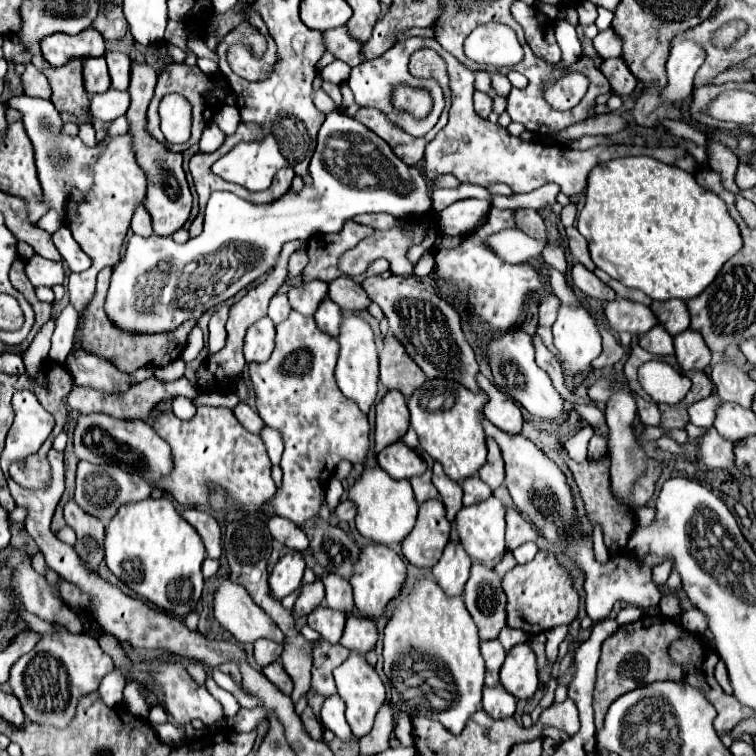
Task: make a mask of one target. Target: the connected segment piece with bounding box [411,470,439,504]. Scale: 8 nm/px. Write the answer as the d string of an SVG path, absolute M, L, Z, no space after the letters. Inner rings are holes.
M427 470L421 476L413 476L411 486L413 486L413 492L415 492L417 504L423 504L425 500L431 500L431 498L439 496L437 490L435 490L435 486L431 484L431 470Z

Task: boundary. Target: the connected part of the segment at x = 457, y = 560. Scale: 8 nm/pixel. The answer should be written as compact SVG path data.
M447 542L441 560L433 566L437 582L433 578L419 578L409 594L399 596L383 640L383 670L391 684L391 704L411 716L437 720L451 734L461 734L469 716L477 712L485 678L477 626L465 610L463 596L457 596L463 594L469 568L471 558L465 554L465 548L459 542Z

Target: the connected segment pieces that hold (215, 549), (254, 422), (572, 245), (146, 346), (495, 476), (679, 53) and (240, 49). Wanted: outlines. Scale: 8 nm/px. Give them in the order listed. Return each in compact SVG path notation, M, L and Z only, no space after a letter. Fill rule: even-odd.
M185 510L183 518L197 530L197 534L201 536L207 556L209 558L219 558L221 556L221 528L215 520L213 514L203 512L203 510Z
M239 402L235 408L233 408L233 412L235 412L235 416L237 416L237 420L245 426L245 428L249 428L251 432L261 432L261 428L263 428L263 420L259 418L259 414L249 406L249 404L245 404L245 402Z
M575 226L567 228L567 240L569 240L569 250L571 250L571 256L575 262L583 264L587 270L593 270L593 262L589 258L589 250L587 250L587 242L585 238L579 234L579 230Z
M103 268L97 276L97 288L95 288L95 296L93 300L87 304L85 312L83 312L83 324L77 328L79 340L81 340L81 348L93 354L99 354L103 358L109 358L119 370L131 374L141 366L165 366L173 360L177 360L181 356L181 350L185 346L187 334L191 332L191 328L195 326L195 320L183 322L177 330L173 332L161 332L161 334L129 334L123 330L117 330L117 326L113 326L113 322L109 322L107 314L105 314L105 296L107 296L107 288L109 288L109 276L111 276L111 268Z
M487 438L487 464L479 470L479 478L491 488L499 488L503 484L505 478L505 470L503 470L503 458L501 458L501 450L497 446L497 442L493 442L493 438Z
M683 38L671 46L667 60L669 84L663 90L663 98L669 102L685 100L693 92L693 76L705 60L705 50L691 38Z
M267 36L265 40L267 40L267 50L265 50L263 58L253 58L253 54L249 54L247 46L233 44L229 48L229 56L227 56L231 70L245 80L263 80L273 70L273 64L277 62L275 42L271 40L271 36Z

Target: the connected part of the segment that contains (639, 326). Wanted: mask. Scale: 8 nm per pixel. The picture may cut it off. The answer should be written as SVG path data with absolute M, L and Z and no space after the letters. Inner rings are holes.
M625 298L609 300L605 304L605 318L615 332L631 332L631 334L645 334L657 324L657 318L649 310L649 306Z

